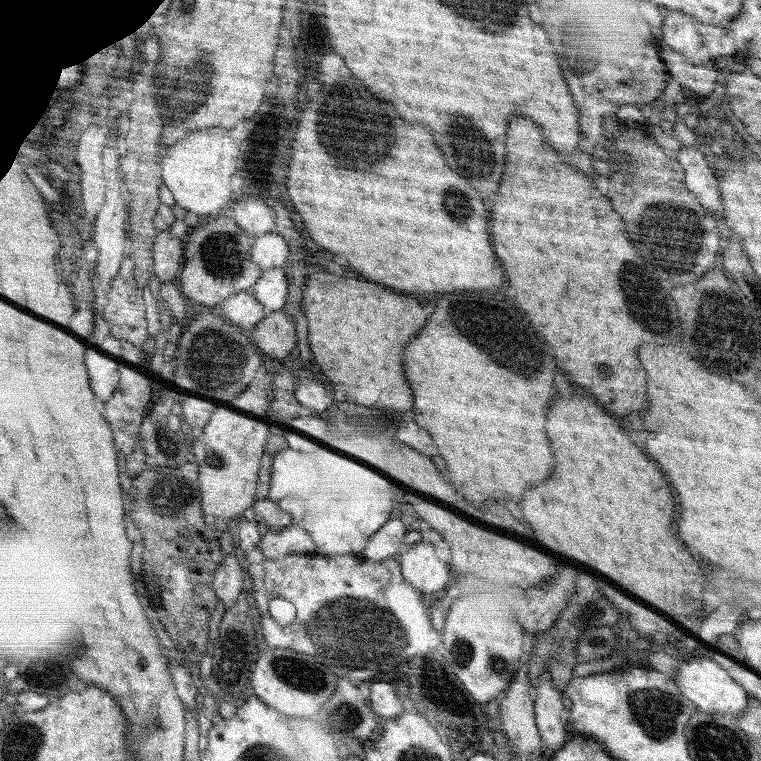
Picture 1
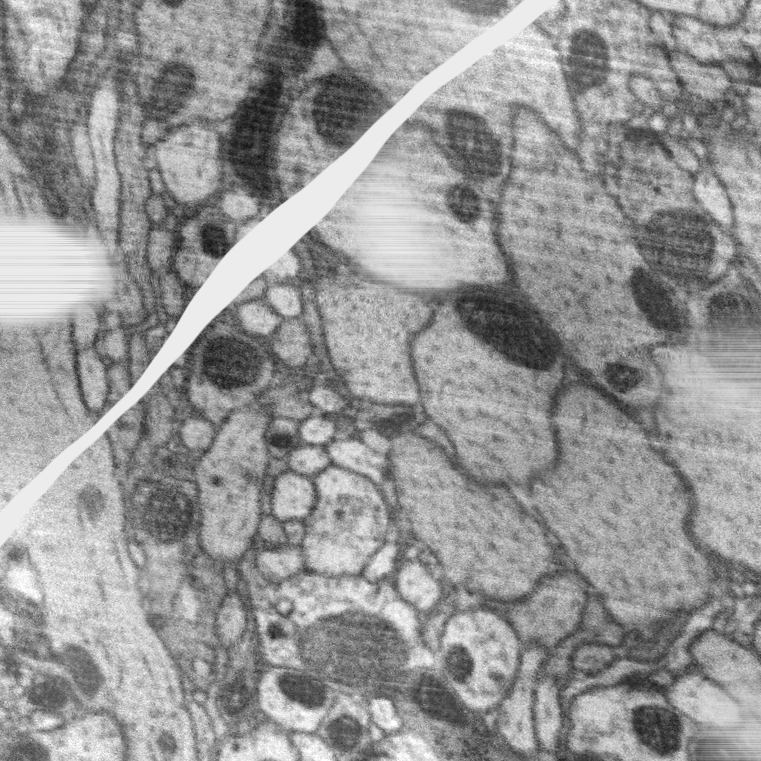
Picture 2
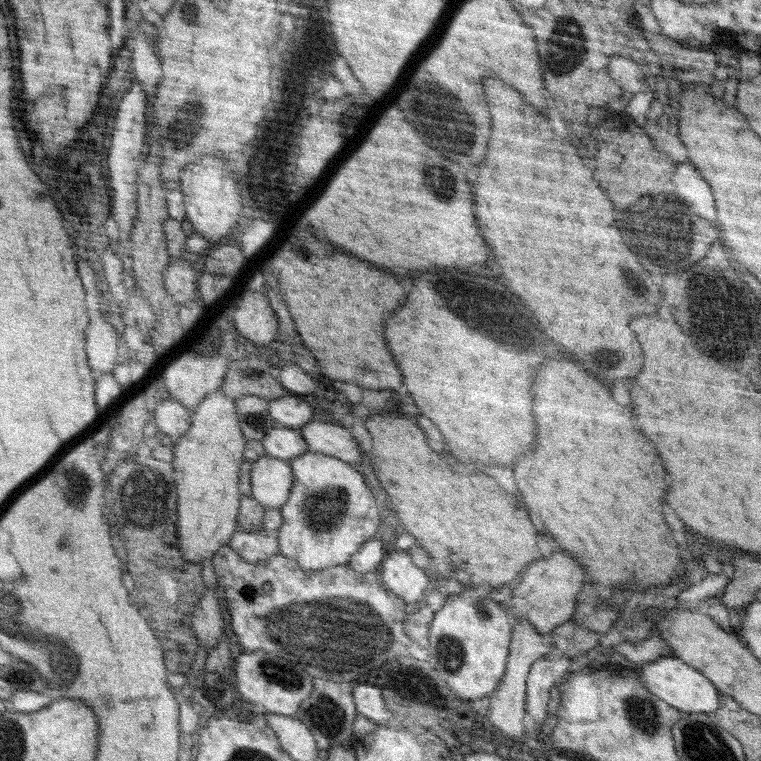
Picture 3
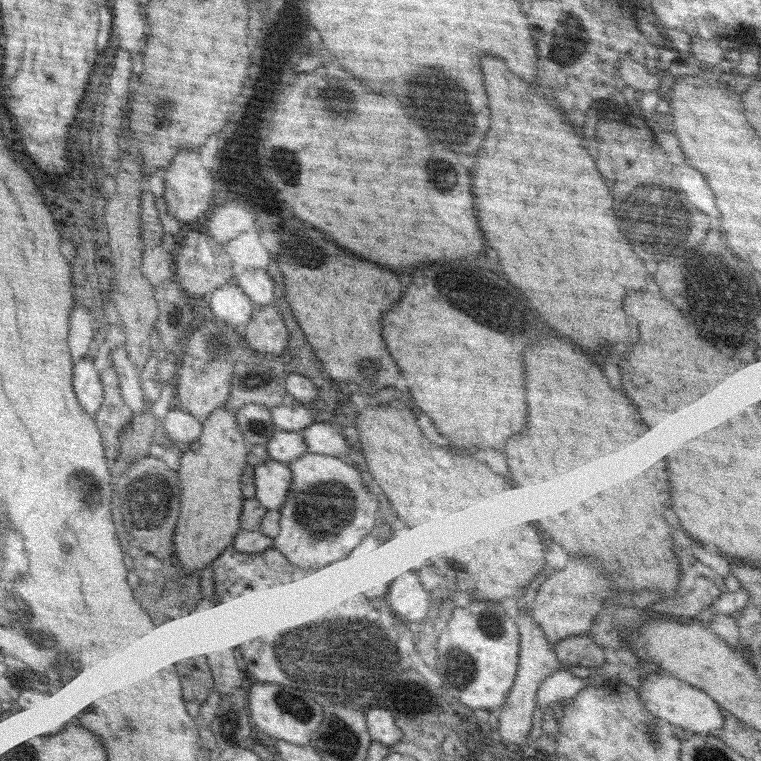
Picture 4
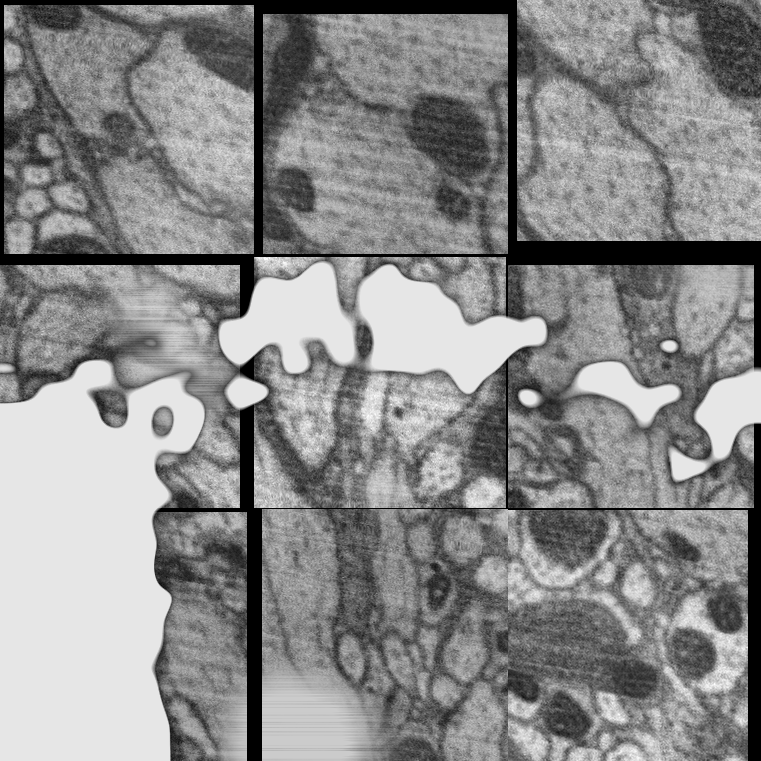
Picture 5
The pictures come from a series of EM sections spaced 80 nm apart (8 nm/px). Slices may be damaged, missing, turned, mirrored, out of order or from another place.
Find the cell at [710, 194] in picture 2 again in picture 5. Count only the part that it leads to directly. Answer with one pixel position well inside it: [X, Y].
[192, 726]

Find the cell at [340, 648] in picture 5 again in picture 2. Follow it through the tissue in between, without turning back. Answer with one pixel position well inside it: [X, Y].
[94, 372]

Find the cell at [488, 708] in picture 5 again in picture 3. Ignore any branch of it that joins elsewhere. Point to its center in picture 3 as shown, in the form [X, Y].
[207, 459]

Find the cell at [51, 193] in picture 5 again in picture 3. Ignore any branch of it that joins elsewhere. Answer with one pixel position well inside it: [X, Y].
[333, 440]

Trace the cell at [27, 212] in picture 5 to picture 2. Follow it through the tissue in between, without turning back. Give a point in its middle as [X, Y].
[310, 460]

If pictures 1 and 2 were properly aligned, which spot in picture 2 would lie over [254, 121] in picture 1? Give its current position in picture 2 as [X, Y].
[248, 107]

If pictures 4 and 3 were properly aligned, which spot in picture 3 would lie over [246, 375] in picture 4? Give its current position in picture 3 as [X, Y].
[234, 368]

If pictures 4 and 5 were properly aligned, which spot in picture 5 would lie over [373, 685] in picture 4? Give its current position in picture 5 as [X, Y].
[604, 667]

